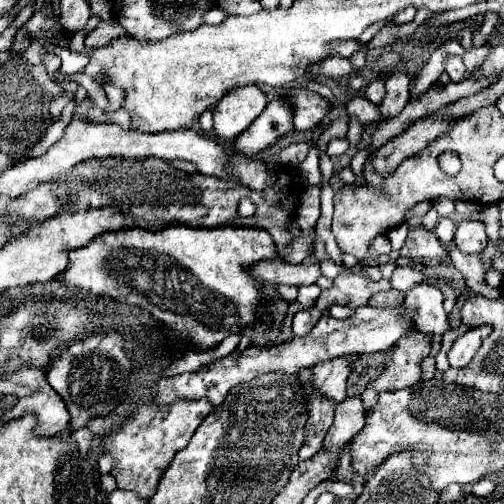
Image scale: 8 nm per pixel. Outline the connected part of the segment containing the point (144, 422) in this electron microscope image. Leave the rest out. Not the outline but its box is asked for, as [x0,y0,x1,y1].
[102,399,212,497]

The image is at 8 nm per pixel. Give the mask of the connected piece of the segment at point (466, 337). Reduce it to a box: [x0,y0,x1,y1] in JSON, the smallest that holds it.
[448,327,490,367]

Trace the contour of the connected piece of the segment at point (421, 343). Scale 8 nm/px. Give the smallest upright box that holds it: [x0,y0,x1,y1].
[360,331,430,413]

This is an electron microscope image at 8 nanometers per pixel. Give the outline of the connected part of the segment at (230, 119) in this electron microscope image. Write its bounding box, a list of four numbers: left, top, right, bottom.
[214,85,268,139]

